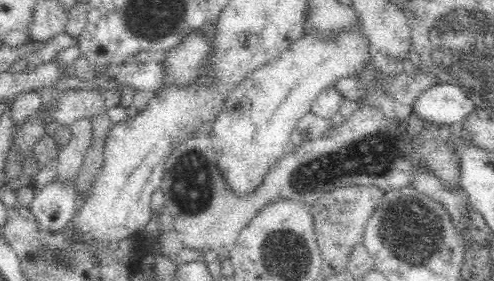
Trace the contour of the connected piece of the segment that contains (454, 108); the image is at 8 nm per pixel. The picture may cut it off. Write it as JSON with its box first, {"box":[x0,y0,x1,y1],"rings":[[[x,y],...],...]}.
{"box":[411,83,477,125],"rings":[[[438,83],[429,88],[411,110],[435,123],[458,125],[477,110],[477,105],[463,88],[450,83]]]}

